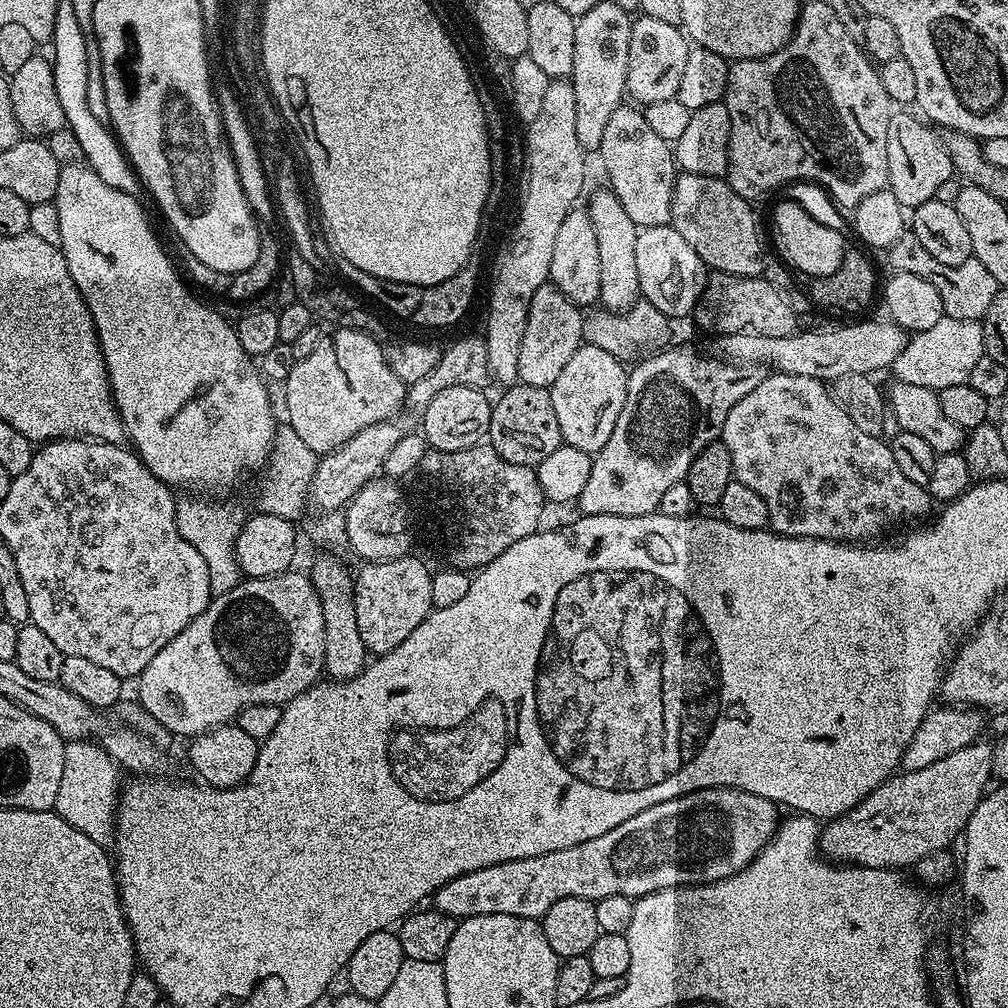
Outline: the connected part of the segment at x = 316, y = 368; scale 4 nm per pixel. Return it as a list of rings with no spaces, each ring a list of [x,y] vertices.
[[[337,327],[333,336],[321,335],[318,346],[307,358],[295,361],[289,376],[283,380],[284,408],[288,411],[286,423],[318,454],[332,452],[338,446],[350,442],[366,426],[374,426],[383,420],[391,420],[404,406],[406,385],[390,370],[388,358],[381,341],[354,329]]]

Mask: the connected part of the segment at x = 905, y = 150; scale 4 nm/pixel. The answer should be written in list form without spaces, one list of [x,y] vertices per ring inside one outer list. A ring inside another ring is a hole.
[[[896,110],[892,113],[888,131],[888,188],[905,209],[911,210],[933,199],[938,186],[954,176],[954,169],[947,143],[941,137],[939,140],[919,115],[911,116],[908,112],[911,111]]]

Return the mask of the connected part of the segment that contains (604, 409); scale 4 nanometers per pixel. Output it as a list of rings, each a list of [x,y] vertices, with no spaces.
[[[587,342],[574,350],[570,362],[566,362],[562,374],[558,374],[550,389],[563,443],[593,454],[606,446],[610,433],[614,431],[614,422],[618,422],[618,414],[622,414],[622,406],[626,406],[628,397],[629,369],[624,368],[623,363],[625,361],[613,352]]]

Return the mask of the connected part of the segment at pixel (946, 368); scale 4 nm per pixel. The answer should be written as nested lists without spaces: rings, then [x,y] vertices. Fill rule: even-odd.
[[[943,316],[930,330],[915,333],[905,343],[902,354],[892,363],[891,371],[901,384],[942,389],[967,384],[971,370],[984,355],[984,325],[978,320],[959,320]]]

